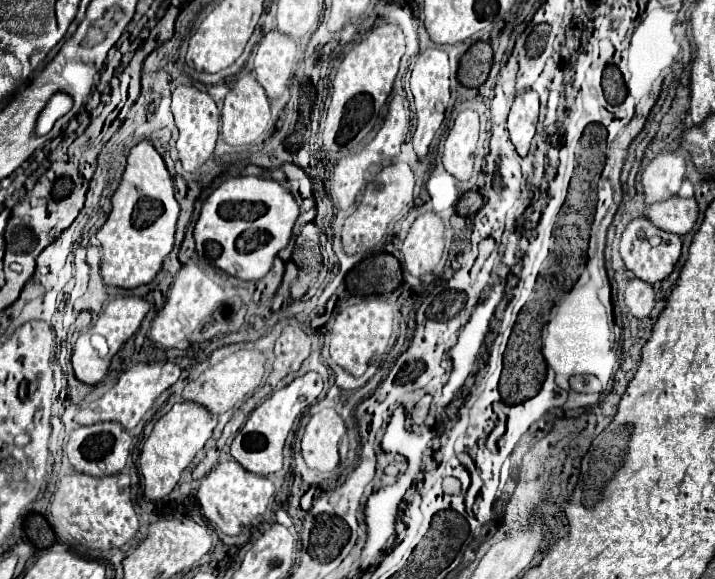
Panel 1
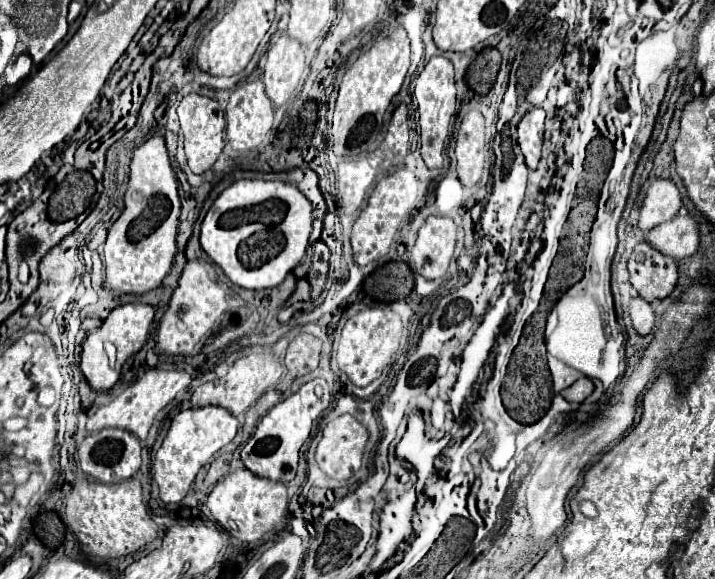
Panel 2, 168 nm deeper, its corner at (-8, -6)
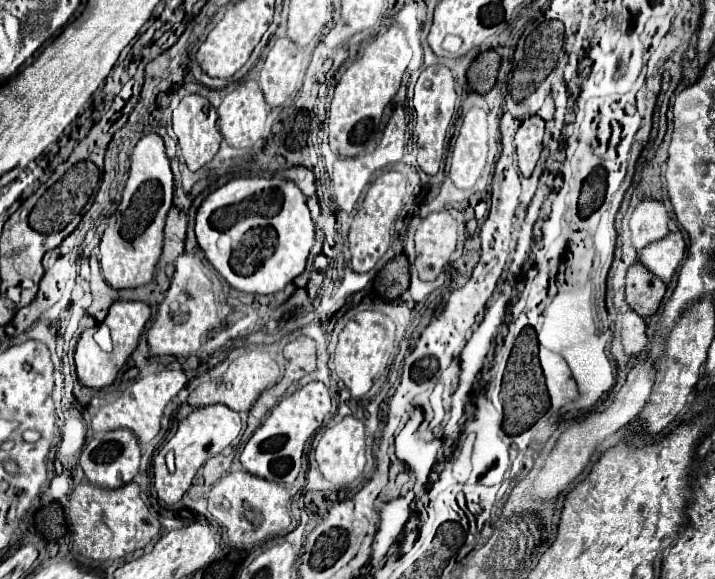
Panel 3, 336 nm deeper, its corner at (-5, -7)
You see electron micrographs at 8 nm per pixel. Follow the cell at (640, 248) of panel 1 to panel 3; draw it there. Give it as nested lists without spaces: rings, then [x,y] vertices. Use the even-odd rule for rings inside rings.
[[[634,263],[626,275],[626,303],[640,317],[650,317],[658,311],[658,305],[666,293],[664,283],[650,271],[644,271],[640,263]]]

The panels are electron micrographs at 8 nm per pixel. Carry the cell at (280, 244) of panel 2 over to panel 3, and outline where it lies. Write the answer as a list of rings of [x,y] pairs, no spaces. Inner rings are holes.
[[[240,177],[212,191],[202,201],[196,213],[196,239],[206,259],[230,287],[254,295],[274,295],[304,271],[314,245],[314,221],[306,197],[294,181]],[[280,241],[284,241],[284,255],[276,257]]]

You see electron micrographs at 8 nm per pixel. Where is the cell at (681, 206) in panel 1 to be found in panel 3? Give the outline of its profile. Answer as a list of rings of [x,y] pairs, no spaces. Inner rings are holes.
[[[678,231],[678,233],[670,233],[660,243],[652,243],[652,247],[640,251],[638,261],[668,285],[678,265],[684,259],[684,251],[686,251],[686,243],[682,233]]]

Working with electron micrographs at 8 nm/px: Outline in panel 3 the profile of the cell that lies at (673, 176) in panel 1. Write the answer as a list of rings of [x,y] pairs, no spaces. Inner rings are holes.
[[[642,199],[630,217],[632,245],[636,251],[642,251],[650,243],[664,239],[668,231],[668,213],[666,207],[652,199]]]

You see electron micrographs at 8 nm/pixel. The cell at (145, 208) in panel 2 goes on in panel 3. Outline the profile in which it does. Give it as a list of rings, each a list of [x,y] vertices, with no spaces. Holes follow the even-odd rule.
[[[156,133],[144,135],[132,151],[130,177],[124,185],[122,201],[116,213],[108,219],[100,241],[100,267],[102,275],[114,289],[130,289],[146,285],[156,271],[156,263],[162,255],[164,221],[174,197],[174,179],[170,159],[164,151],[164,141]]]

